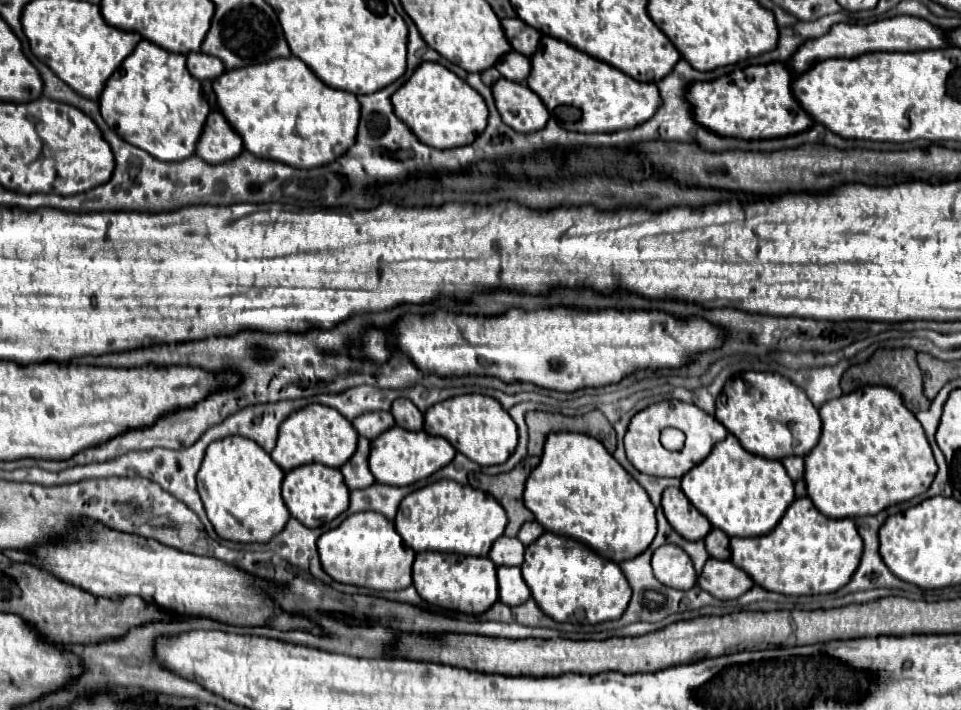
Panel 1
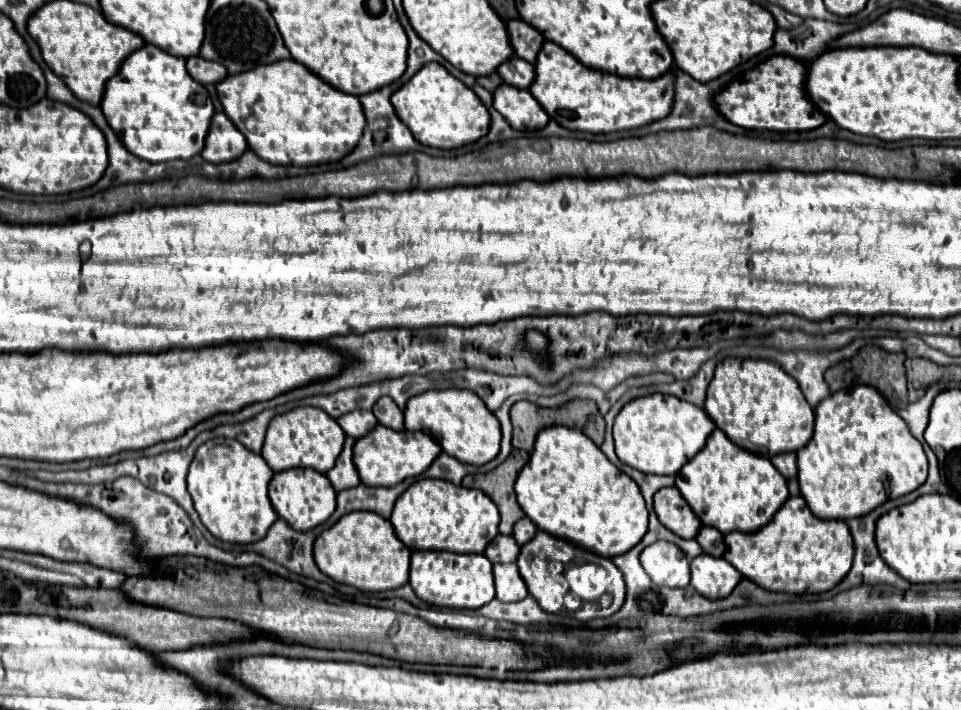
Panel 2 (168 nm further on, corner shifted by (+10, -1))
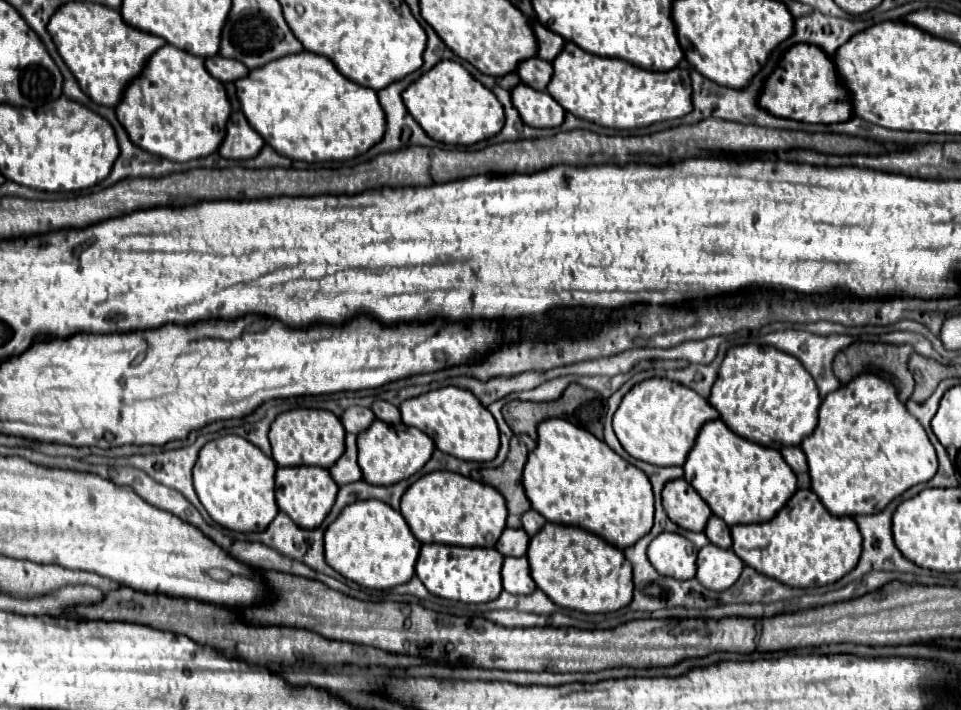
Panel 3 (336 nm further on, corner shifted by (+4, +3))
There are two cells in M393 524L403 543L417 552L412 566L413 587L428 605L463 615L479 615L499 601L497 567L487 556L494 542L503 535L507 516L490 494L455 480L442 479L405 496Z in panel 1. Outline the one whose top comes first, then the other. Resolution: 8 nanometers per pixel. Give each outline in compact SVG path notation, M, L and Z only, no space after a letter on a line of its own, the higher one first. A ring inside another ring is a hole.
M442 479L405 496L393 524L403 543L414 552L487 557L494 542L504 533L507 516L504 508L490 494L455 480Z
M420 552L415 555L412 578L413 587L428 605L453 613L479 615L499 601L497 567L488 557Z

